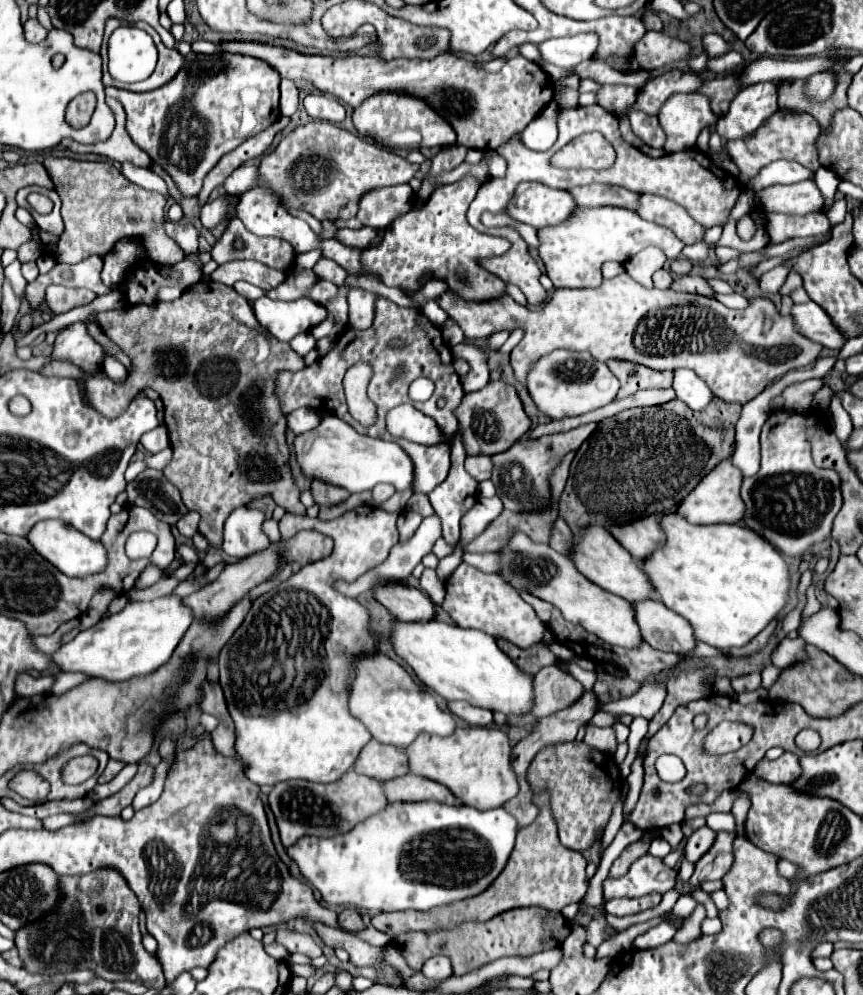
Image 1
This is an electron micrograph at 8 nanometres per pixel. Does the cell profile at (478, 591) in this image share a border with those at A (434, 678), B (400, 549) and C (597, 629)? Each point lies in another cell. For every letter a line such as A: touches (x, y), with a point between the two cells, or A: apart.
A: touches (476, 628)
B: apart
C: touches (507, 582)

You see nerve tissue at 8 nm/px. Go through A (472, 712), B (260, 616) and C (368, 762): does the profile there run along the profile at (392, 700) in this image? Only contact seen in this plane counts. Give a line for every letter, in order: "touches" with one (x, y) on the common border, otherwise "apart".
A: touches (452, 714)
B: touches (348, 689)
C: touches (387, 744)

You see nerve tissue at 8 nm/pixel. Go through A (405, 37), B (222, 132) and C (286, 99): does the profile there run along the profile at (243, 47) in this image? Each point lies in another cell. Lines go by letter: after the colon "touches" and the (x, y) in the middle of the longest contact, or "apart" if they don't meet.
A: touches (412, 58)
B: touches (255, 57)
C: touches (290, 79)

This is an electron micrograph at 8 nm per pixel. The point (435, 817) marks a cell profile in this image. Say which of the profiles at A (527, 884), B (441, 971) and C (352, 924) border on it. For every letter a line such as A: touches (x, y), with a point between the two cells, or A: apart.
A: touches (461, 898)
B: apart
C: touches (351, 907)

